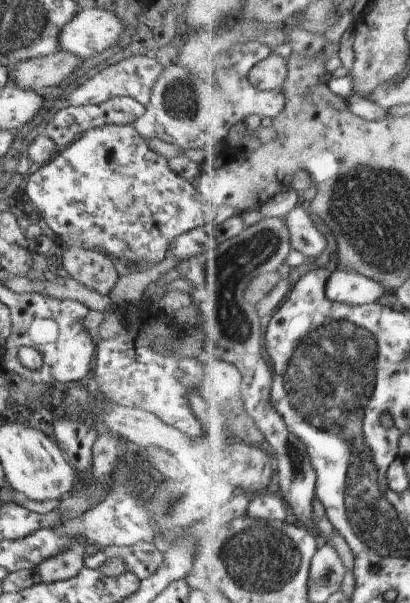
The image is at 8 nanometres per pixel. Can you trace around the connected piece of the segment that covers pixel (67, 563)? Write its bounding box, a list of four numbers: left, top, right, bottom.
[34,539,85,583]

